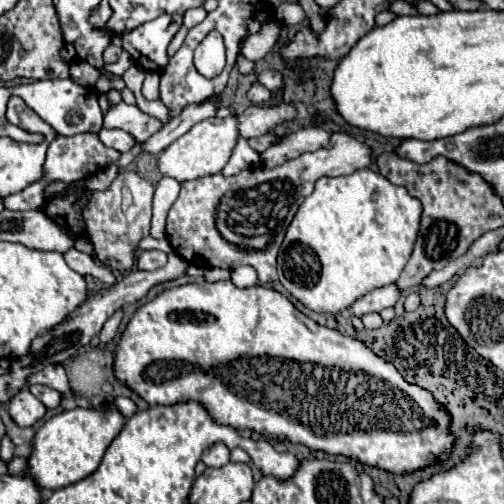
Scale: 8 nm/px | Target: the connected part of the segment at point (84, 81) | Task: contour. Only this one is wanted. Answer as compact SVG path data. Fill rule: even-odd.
M72 62L70 64L70 78L82 86L94 86L96 80L100 78L100 72L96 68L92 68L90 64L84 64L84 62Z

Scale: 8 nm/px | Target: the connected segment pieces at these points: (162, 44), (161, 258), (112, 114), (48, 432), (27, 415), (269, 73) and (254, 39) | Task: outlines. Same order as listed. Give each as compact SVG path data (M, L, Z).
M162 14L122 36L122 48L130 52L136 66L162 72L168 64L166 48L182 26L180 14Z
M146 250L146 252L140 252L138 260L136 260L136 266L138 270L156 270L160 266L166 264L166 254L160 252L160 250Z
M120 102L104 114L104 128L120 128L130 132L136 140L146 140L154 132L158 132L162 124L158 120L152 120L152 116L144 114L138 106L128 106L126 102Z
M104 404L102 408L94 408L94 410L74 408L56 414L50 420L46 420L34 434L32 454L28 458L26 474L40 488L48 488L48 490L58 490L68 484L74 484L90 476L98 468L106 448L118 436L122 426L124 426L122 414L110 404Z
M24 388L24 392L10 400L8 412L18 426L34 426L38 420L44 418L46 406L38 398L34 398L28 388Z
M264 70L262 74L256 76L256 82L260 82L262 86L266 86L268 90L278 90L282 86L282 74L274 72L274 70Z
M272 22L268 24L268 28L264 28L264 32L256 34L256 36L250 36L246 42L244 42L244 48L242 48L242 56L246 60L252 60L252 62L258 62L262 60L276 44L276 36L278 36L278 22Z

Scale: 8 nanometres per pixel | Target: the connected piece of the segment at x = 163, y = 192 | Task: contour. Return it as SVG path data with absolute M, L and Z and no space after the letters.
M162 178L156 186L156 194L154 194L154 214L152 214L152 228L150 228L150 236L154 238L162 238L164 236L164 226L166 226L166 214L170 210L170 206L176 200L176 180L172 178Z

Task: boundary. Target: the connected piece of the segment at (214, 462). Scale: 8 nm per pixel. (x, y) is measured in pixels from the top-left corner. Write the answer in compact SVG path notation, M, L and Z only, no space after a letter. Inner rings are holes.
M214 444L214 446L210 446L210 448L204 450L202 462L208 468L220 468L220 466L224 466L224 464L230 462L230 450L224 444Z

